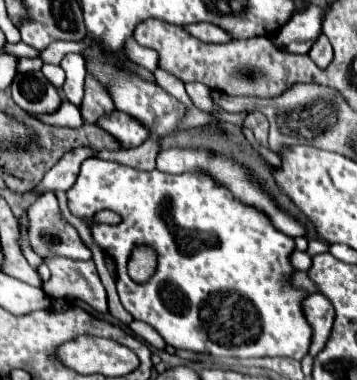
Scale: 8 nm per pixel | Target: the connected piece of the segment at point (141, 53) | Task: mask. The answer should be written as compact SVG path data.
M130 38L130 42L126 42L126 58L148 68L148 70L158 70L158 52L156 50L150 50L150 48L144 48L144 46L138 46L138 42L134 42L134 38Z

